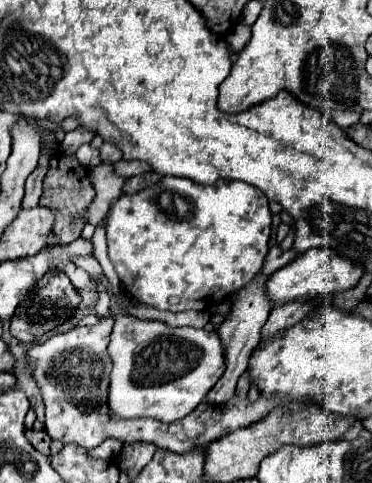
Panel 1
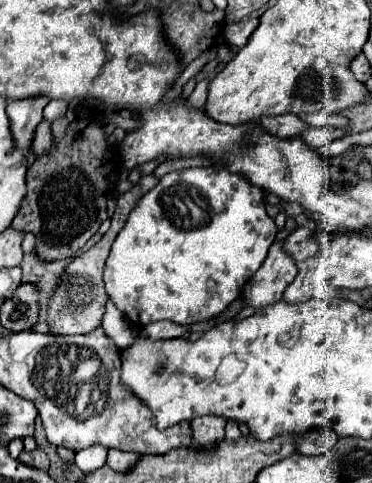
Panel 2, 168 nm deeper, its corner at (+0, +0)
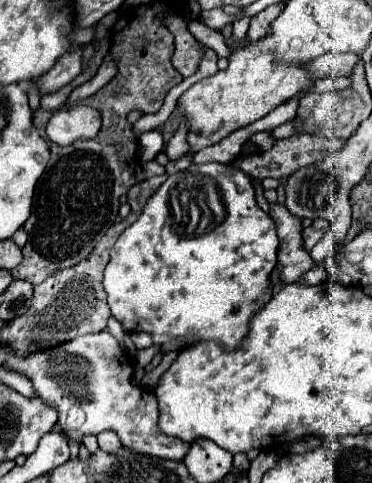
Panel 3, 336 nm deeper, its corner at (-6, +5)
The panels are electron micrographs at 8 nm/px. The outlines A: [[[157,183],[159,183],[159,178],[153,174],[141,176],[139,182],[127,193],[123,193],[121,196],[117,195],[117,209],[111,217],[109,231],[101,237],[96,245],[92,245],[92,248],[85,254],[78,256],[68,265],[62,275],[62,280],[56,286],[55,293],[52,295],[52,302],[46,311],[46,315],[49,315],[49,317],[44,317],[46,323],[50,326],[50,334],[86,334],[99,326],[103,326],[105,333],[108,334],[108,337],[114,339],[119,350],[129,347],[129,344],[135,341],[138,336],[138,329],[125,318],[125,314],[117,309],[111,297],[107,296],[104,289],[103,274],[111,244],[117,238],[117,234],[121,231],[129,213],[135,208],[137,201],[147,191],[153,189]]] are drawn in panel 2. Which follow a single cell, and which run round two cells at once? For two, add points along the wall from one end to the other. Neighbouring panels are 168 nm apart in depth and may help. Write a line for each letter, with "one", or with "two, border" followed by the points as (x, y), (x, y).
A: two, border (107, 296), (105, 310), (100, 322), (101, 325)

